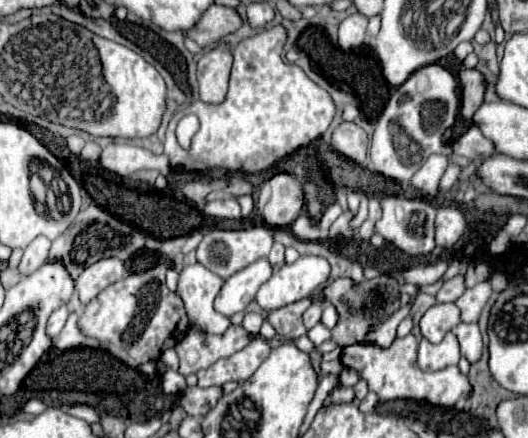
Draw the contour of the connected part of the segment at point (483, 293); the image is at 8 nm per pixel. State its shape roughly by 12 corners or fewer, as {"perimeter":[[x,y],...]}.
{"perimeter":[[488,281],[454,301],[464,323],[474,323],[492,289]]}

